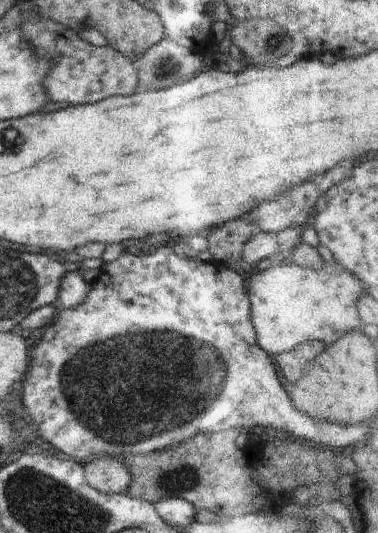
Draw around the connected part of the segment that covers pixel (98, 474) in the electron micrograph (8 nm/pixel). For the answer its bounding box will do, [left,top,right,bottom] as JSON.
[83,457,132,494]

